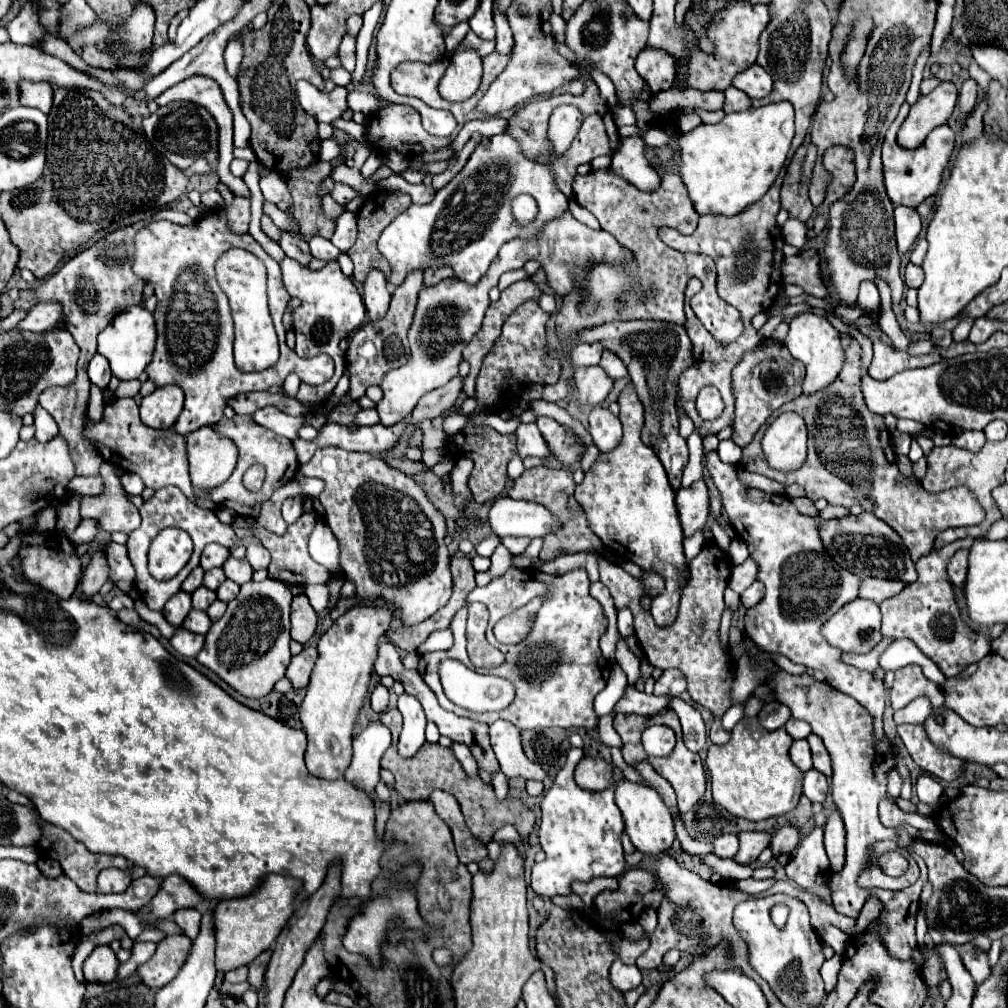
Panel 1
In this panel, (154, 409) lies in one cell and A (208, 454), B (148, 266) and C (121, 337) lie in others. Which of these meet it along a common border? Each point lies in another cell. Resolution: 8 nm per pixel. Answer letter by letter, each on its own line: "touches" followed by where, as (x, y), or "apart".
A: apart
B: touches (184, 398)
C: apart

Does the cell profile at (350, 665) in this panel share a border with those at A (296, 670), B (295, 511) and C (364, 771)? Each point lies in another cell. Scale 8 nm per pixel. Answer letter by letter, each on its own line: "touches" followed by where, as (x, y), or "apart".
A: touches (314, 666)
B: apart
C: touches (351, 757)

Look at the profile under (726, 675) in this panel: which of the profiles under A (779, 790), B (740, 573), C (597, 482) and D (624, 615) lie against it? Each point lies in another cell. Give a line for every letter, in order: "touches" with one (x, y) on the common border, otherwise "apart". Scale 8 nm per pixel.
A: touches (726, 742)
B: touches (730, 575)
C: touches (678, 606)
D: touches (632, 616)

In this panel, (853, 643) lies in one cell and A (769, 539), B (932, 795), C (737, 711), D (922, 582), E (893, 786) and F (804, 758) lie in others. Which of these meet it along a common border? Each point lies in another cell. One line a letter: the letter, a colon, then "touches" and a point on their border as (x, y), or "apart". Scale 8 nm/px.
A: touches (827, 620)
B: apart
C: apart
D: touches (880, 621)
E: apart
F: apart

